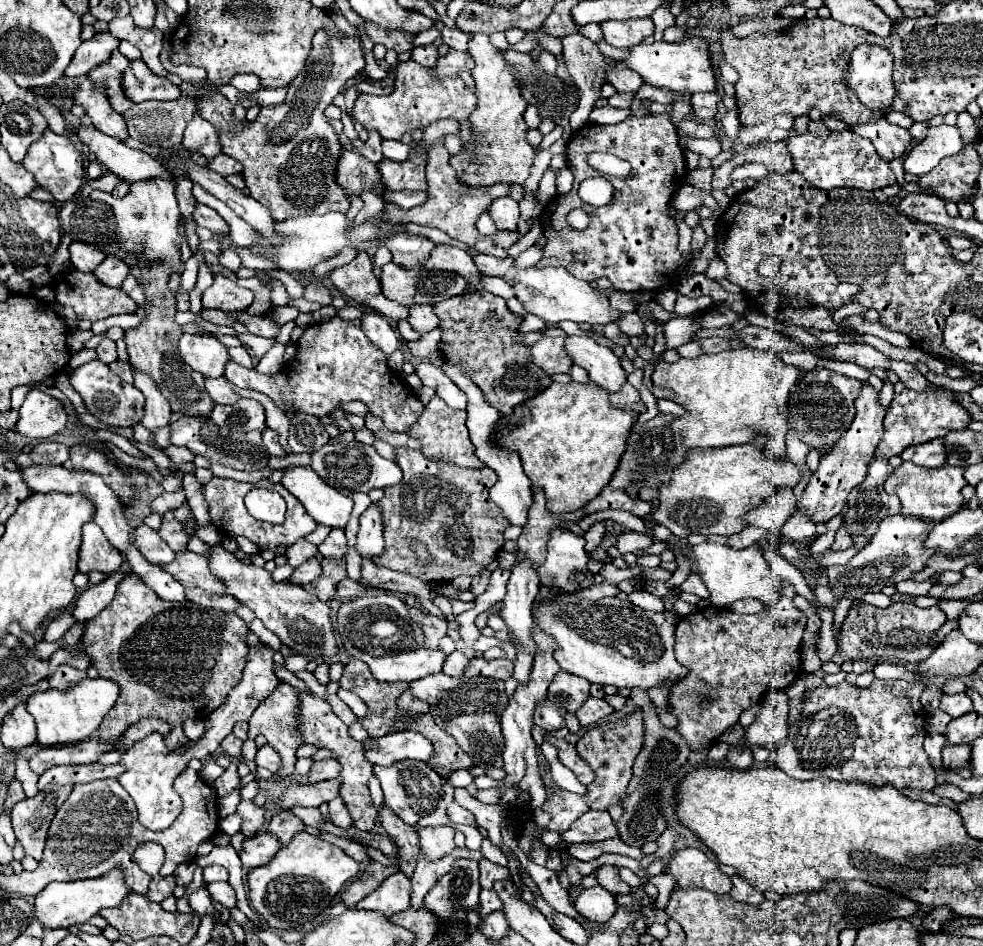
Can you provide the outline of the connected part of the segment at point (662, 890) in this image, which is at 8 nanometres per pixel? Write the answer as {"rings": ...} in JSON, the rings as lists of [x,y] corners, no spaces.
{"rings":[[[661,873],[661,875],[657,875],[657,877],[649,878],[647,882],[653,883],[653,885],[659,889],[659,897],[657,897],[657,901],[655,901],[657,909],[665,909],[665,905],[667,905],[667,901],[669,901],[669,895],[671,895],[675,883],[677,883],[675,877],[669,875],[669,873]]]}

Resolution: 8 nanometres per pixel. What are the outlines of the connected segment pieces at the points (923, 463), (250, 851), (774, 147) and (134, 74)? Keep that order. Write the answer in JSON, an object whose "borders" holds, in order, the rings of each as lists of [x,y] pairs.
{"borders":[[[[933,439],[921,445],[911,445],[901,453],[903,461],[911,461],[919,467],[929,467],[929,469],[941,467],[945,463],[945,457],[947,453],[943,447],[943,439]]],[[[259,833],[259,835],[243,841],[243,849],[241,849],[239,857],[241,857],[243,867],[249,871],[259,865],[267,865],[279,849],[281,849],[281,845],[273,835]]],[[[769,143],[769,147],[753,147],[749,151],[749,157],[751,161],[767,165],[767,169],[777,175],[793,171],[793,161],[789,157],[789,151],[783,147],[783,143]]],[[[131,61],[129,69],[123,73],[123,89],[125,95],[135,101],[175,101],[181,97],[181,89],[173,85],[167,77],[155,75],[143,61]]]]}

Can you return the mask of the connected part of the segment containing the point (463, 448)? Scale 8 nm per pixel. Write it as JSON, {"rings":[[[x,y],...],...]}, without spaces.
{"rings":[[[437,395],[427,403],[421,417],[411,425],[407,433],[423,443],[423,449],[421,449],[423,455],[433,461],[443,459],[443,461],[453,461],[459,467],[475,467],[475,469],[485,467],[485,463],[475,457],[475,449],[469,441],[469,431],[465,427],[465,411],[449,409],[449,405],[445,405],[445,401],[441,401],[441,397]]]}

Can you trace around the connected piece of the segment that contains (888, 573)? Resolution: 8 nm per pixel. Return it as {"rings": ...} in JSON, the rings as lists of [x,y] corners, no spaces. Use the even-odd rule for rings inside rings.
{"rings":[[[893,515],[881,521],[869,545],[865,545],[847,565],[825,567],[825,575],[829,577],[835,599],[847,597],[855,601],[867,593],[879,593],[887,585],[897,585],[899,581],[909,579],[911,573],[921,571],[933,555],[929,549],[923,549],[923,541],[927,539],[929,531],[931,531],[931,523],[917,517]]]}

